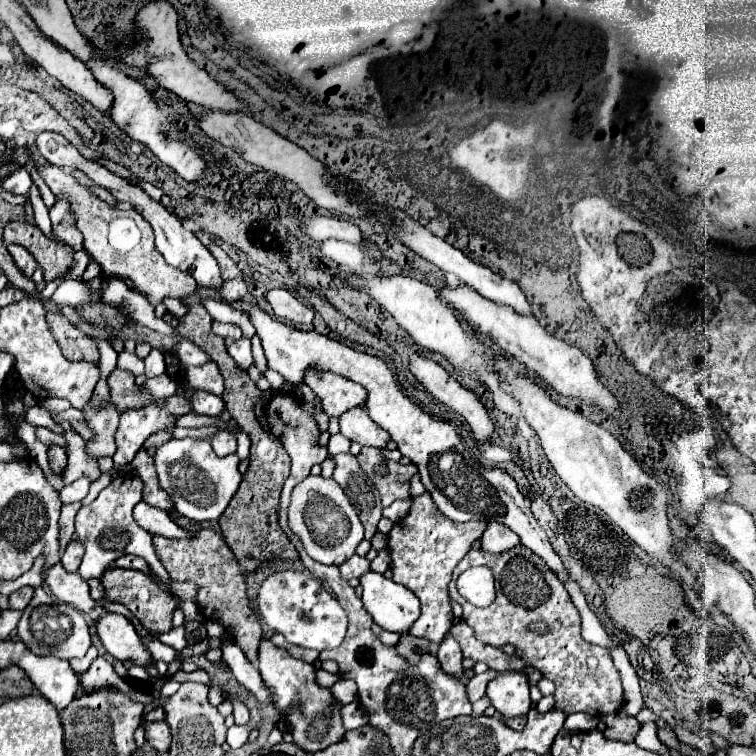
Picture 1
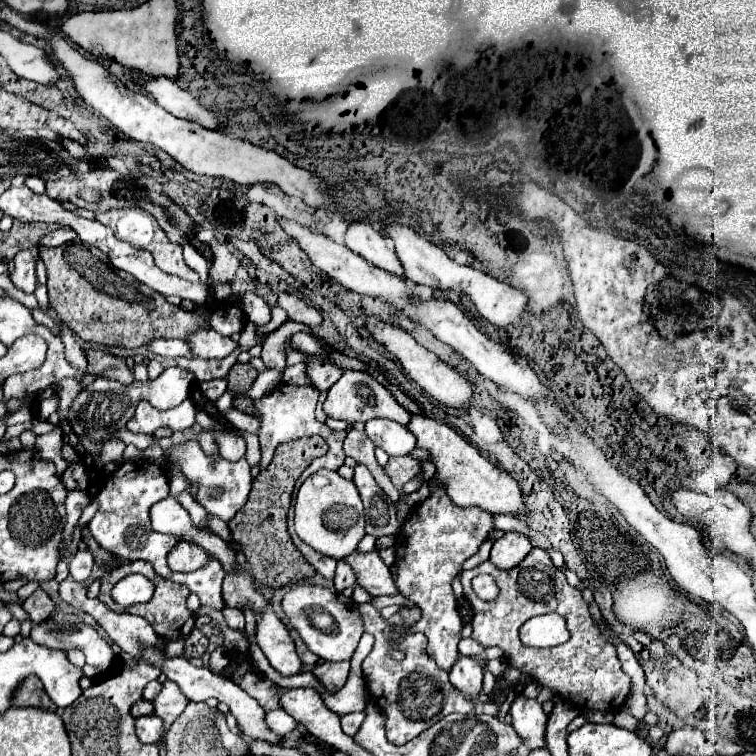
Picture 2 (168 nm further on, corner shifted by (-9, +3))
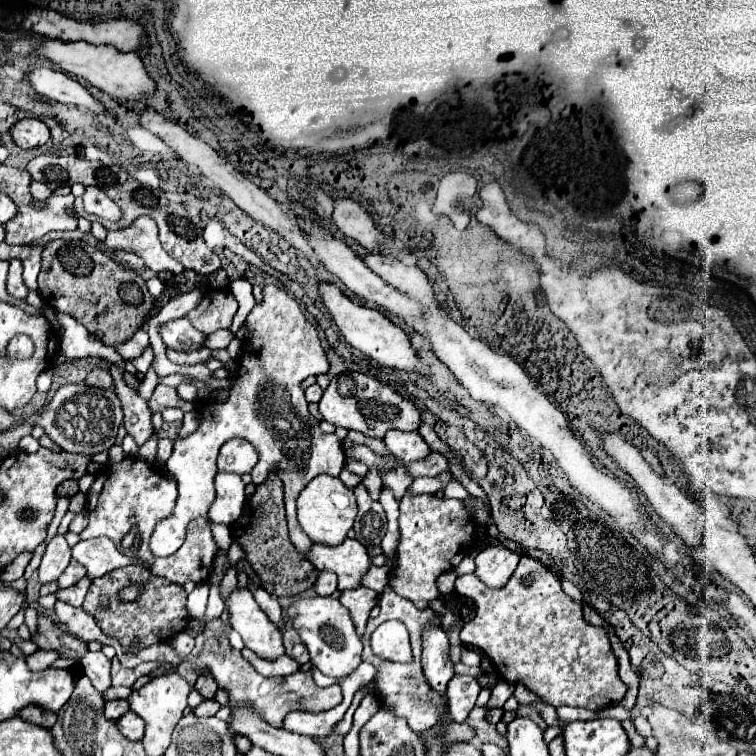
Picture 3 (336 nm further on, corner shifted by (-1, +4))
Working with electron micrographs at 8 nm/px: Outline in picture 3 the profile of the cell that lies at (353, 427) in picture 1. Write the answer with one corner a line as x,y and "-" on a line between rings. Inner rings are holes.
389,430
383,436
383,444
387,446
387,450
397,456
403,462
409,460
421,460
425,456
429,456
429,446
425,444
425,440
419,436
419,432
401,432
401,430

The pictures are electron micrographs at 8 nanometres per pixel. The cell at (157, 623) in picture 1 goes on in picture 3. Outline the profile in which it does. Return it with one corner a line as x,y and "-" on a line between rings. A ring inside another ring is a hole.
131,564
125,568
117,568
97,580
91,582
91,588
85,596
83,602
83,610
87,610
89,614
93,614
99,622
99,626
103,628
105,634
115,636
117,640
121,640
121,644
125,644
125,648
129,648
129,644
133,640
139,640
141,644
149,646
149,644
157,644
157,642
167,642
173,636
177,636
179,632
185,630
187,626
187,594
183,590
183,586
177,586
169,580
161,580
159,576
153,578
153,574
139,564
-
127,584
143,584
145,590
141,592
141,596
135,602
121,602
117,598
119,588
127,586
-
101,594
109,594
109,604
101,606

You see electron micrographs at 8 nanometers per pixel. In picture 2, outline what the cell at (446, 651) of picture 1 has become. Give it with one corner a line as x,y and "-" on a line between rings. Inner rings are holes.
461,655
449,673
449,681
465,697
477,699
483,687
483,667
479,661

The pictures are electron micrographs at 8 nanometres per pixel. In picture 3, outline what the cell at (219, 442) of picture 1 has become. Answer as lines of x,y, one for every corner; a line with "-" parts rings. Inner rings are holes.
233,438
223,444
219,458
217,458
217,468
223,472
235,472
235,474
245,474
251,472
251,468
257,464
257,452
255,448
241,438

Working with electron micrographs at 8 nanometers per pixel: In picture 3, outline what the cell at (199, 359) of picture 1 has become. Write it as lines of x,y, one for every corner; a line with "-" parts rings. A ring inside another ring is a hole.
141,328
127,344
117,346
117,352
125,358
125,360
133,360
137,356
141,356
141,352
145,352
145,348
149,346
149,334
145,328

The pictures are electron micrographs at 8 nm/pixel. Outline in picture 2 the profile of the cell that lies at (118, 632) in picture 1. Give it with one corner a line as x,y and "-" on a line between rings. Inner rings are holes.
143,649
143,661
149,661
149,663
161,667
161,671
167,675
167,679
175,681
175,683
181,687
181,691
185,693
185,697
187,697
189,701
199,703
199,701
207,701
207,697
215,697
215,699
219,699
221,703
225,703
225,705
231,709
231,713
235,715
235,719
237,719
237,723
239,723
239,731
241,731
243,735
251,737
253,741
259,739
259,741
271,743
271,745
281,745
283,737
277,735
277,733
273,733
271,729
267,729
265,709
261,709
261,705
259,705
253,697
249,697
239,685
235,685
231,679
227,679
227,677
223,677
223,675
213,675
209,669
195,667
195,665
191,665
191,663
189,663
187,659
183,659
183,657
177,657
177,661
173,661
173,659
163,659
163,653
157,651
157,649

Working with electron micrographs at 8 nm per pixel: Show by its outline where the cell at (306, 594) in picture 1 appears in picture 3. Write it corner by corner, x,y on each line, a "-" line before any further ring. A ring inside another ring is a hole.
315,596
315,598
299,598
287,608
287,616
293,628
299,632
301,642
307,646
311,664
319,668
323,674
339,678
353,672
353,668
361,662
361,640
355,634
355,626
349,618
349,610
331,596

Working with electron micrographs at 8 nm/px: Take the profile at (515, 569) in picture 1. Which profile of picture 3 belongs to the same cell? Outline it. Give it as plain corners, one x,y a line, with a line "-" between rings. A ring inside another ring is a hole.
523,556
509,582
501,588
489,588
477,578
475,572
463,574
455,580
455,592
475,604
475,618
461,628
461,642
469,642
465,646
485,652
499,666
501,674
509,682
527,686
531,692
535,692
539,698
547,700
555,708
567,704
597,712
623,700
627,686
619,680
617,658
611,650
607,632
585,622
581,604
573,602
563,592
561,582
539,560

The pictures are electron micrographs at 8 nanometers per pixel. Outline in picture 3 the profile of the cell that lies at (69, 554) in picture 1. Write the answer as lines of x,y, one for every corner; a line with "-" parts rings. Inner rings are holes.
71,560
71,564
69,564
69,566
63,570
63,574
59,576
57,584
59,584
59,588
69,588
69,586
77,584
83,576
85,576
85,568
83,568
77,560

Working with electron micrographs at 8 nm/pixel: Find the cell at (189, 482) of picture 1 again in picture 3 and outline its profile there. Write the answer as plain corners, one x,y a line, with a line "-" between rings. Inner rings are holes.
217,472
215,492
217,496
207,514
209,520
215,524
233,524
245,502
245,484
241,476
233,472

